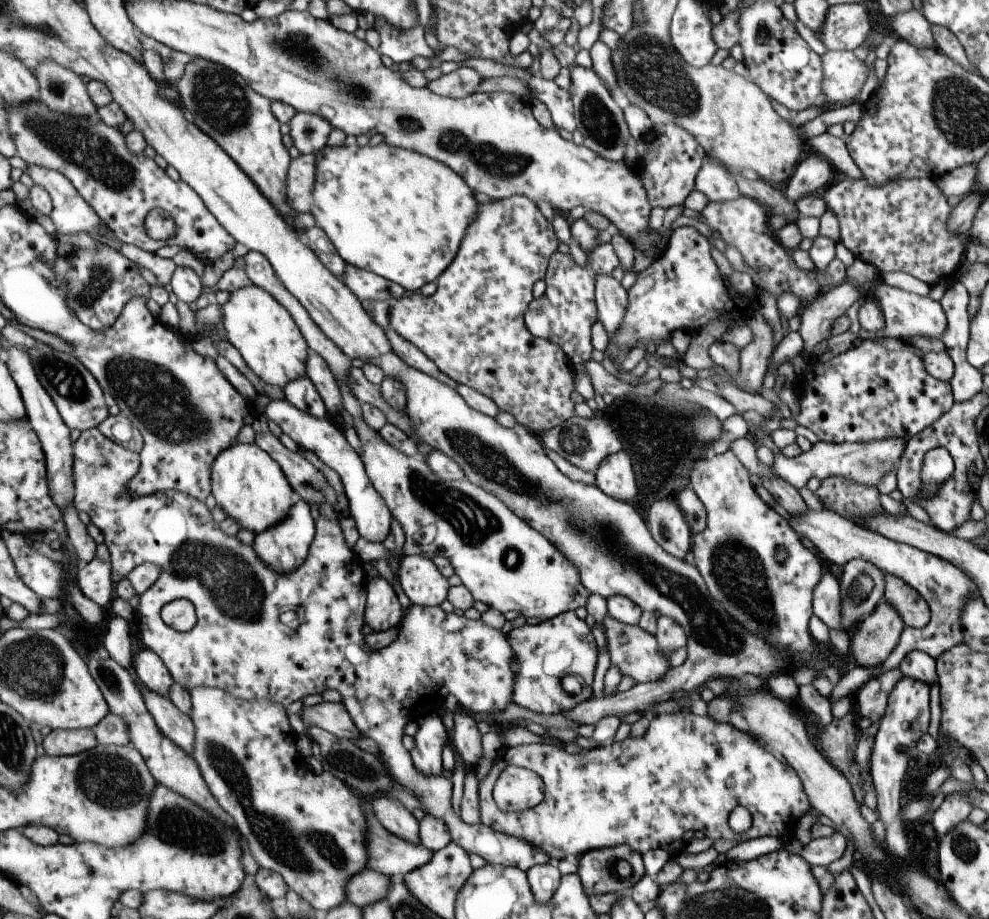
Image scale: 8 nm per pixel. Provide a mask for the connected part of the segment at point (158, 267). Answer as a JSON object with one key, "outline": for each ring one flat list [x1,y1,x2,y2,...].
{"outline":[[120,241,119,244,119,252,139,267,149,269,161,286,165,286,170,281,173,271,177,268,173,259,161,258,155,253,142,251,133,244,121,243]]}

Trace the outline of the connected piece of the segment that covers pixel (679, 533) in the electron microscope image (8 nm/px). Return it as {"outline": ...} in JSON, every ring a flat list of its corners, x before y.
{"outline":[[667,499,653,502,647,509,646,525,651,538,668,555,683,559,690,550,692,534,676,502]]}

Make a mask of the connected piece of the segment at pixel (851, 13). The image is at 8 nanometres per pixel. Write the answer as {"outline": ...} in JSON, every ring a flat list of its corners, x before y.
{"outline":[[863,3,828,5,821,29,814,32,827,51,852,51,869,32]]}

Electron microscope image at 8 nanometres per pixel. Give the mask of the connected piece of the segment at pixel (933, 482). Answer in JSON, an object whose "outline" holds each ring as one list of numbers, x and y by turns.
{"outline":[[935,447,923,455,920,468,922,486,918,487,922,497,930,497,940,489,953,470,951,455,943,447]]}

